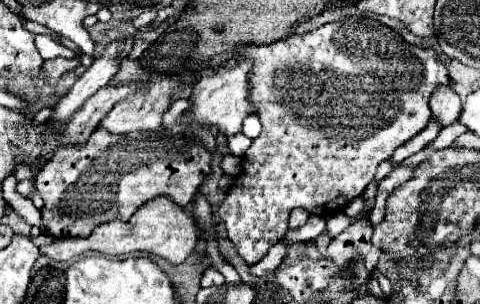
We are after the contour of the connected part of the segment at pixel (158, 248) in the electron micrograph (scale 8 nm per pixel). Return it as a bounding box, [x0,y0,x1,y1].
[40,196,198,264]

